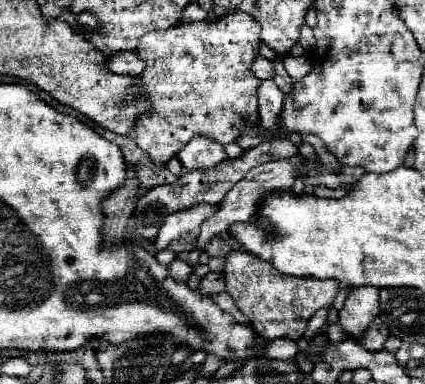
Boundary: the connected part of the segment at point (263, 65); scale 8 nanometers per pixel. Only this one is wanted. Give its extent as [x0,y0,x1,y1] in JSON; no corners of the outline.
[252,55,274,79]

